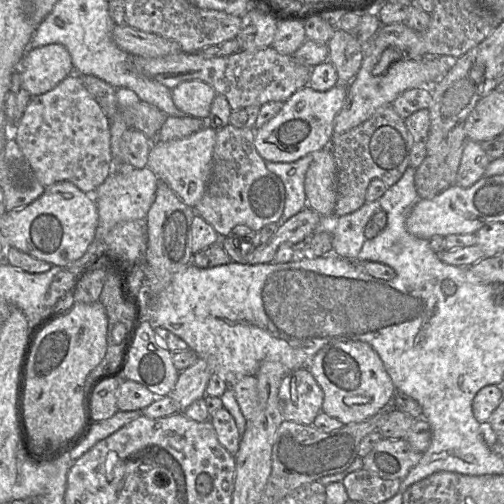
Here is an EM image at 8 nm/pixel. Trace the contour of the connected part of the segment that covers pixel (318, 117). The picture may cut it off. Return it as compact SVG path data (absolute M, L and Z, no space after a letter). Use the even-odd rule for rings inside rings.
M338 84L325 94L314 92L306 86L287 102L282 110L266 125L256 131L255 147L259 155L270 162L295 162L330 146L335 118L341 112L349 85Z

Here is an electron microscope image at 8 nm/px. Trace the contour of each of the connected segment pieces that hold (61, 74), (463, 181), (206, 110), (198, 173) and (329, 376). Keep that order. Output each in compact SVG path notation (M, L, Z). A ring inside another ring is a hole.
M62 44L30 47L20 64L21 88L32 97L53 90L75 72L71 56Z
M468 141L464 147L456 184L462 188L469 188L480 180L491 163L480 143Z
M186 81L171 90L175 106L186 115L207 120L217 93L201 81Z
M205 127L181 139L165 142L156 139L151 145L148 167L160 180L168 184L184 204L192 208L202 199L211 176L216 132L210 127Z
M335 341L320 349L307 367L324 392L322 411L344 425L363 422L391 403L396 387L374 348L363 341Z

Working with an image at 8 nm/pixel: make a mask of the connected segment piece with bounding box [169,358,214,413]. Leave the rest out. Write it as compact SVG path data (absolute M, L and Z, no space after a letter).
M202 358L180 372L174 389L169 394L178 404L178 412L184 411L196 400L206 396L206 388L214 372Z

